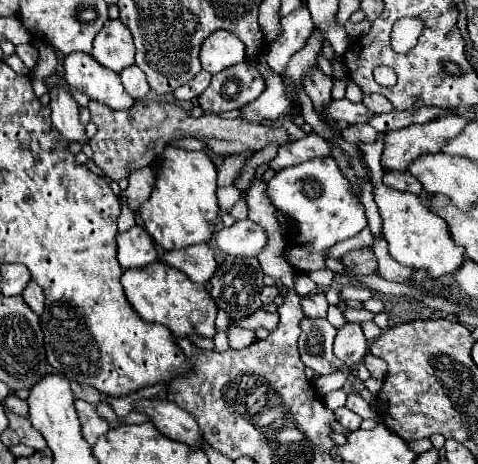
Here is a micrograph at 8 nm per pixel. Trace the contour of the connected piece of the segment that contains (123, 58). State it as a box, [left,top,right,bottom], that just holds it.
[92,19,134,71]

